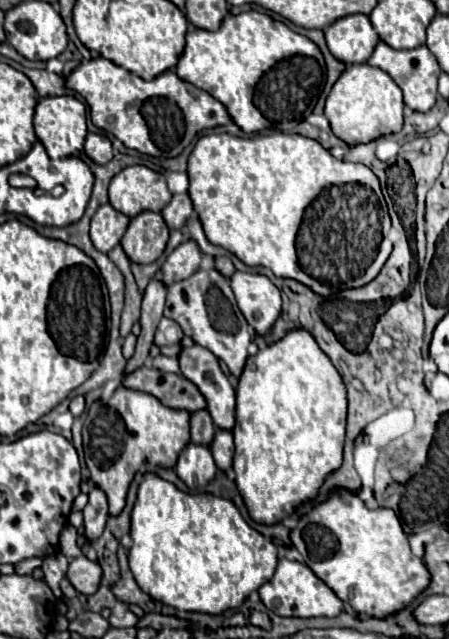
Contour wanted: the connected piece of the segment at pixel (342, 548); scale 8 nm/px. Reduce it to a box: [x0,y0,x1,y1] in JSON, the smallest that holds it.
[290,494,430,618]

